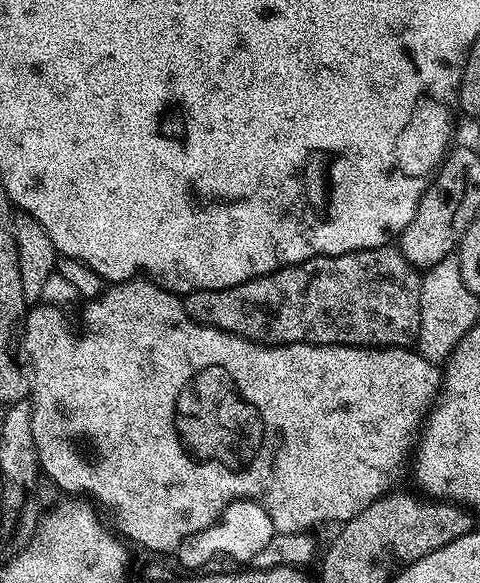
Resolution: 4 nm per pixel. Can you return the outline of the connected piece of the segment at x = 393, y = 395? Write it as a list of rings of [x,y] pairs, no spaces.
[[[135,279],[132,281],[119,281],[111,284],[96,300],[89,302],[86,309],[86,329],[94,337],[73,337],[70,334],[70,321],[54,305],[38,303],[27,312],[24,318],[24,328],[21,330],[20,337],[26,340],[26,353],[30,356],[29,368],[32,370],[32,404],[34,414],[32,415],[32,435],[36,439],[36,451],[38,452],[38,463],[41,472],[45,476],[52,478],[58,484],[59,490],[66,493],[83,493],[86,497],[91,497],[98,505],[103,505],[110,512],[110,517],[114,520],[113,528],[119,538],[125,539],[131,546],[139,545],[142,549],[151,549],[151,554],[166,555],[174,551],[177,545],[186,535],[192,535],[201,529],[207,528],[221,516],[225,507],[238,498],[250,498],[259,501],[265,506],[268,515],[274,524],[275,534],[279,533],[305,533],[314,531],[317,525],[326,525],[329,521],[341,523],[360,515],[364,507],[368,507],[376,499],[385,497],[387,493],[395,488],[394,485],[402,477],[402,472],[406,469],[406,456],[410,453],[410,448],[414,445],[414,440],[419,440],[420,434],[424,429],[424,422],[430,416],[441,392],[443,370],[439,366],[432,364],[428,359],[424,359],[418,352],[410,347],[359,347],[357,345],[259,345],[257,341],[249,341],[243,337],[237,337],[234,333],[225,333],[222,329],[214,325],[201,325],[196,323],[184,311],[182,297],[177,293],[171,293],[169,289],[163,289],[161,285],[154,284],[149,279]]]

